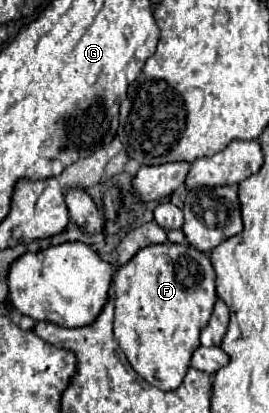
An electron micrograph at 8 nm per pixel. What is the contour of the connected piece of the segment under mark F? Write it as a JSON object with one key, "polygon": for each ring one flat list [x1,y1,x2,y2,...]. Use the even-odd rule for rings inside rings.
{"polygon":[[161,243,147,245,137,251,137,255,125,263,113,277,115,291,115,337,119,347,127,355,131,367,153,387,163,391,173,391,181,385,193,351,199,347,199,333,207,325,215,295,215,271,209,257,183,243]]}

